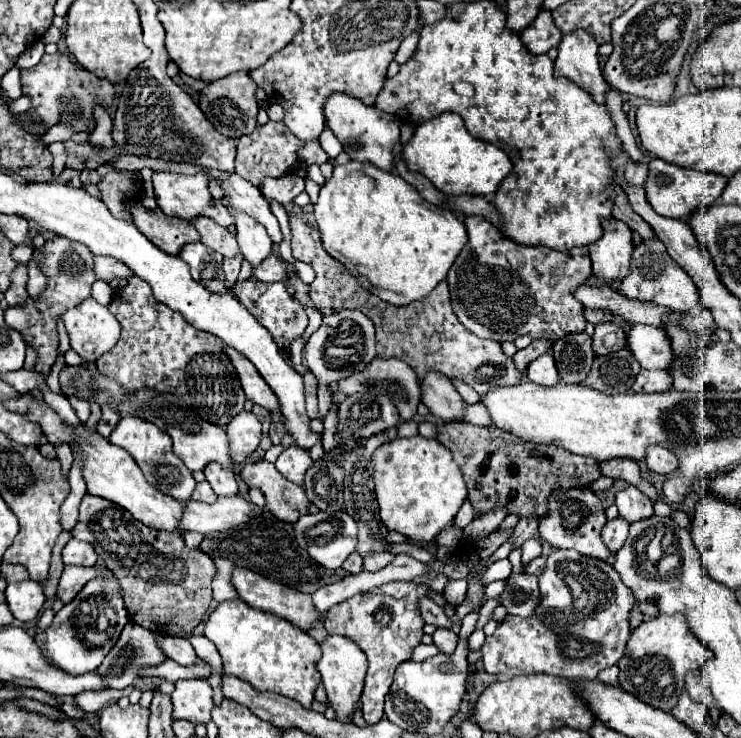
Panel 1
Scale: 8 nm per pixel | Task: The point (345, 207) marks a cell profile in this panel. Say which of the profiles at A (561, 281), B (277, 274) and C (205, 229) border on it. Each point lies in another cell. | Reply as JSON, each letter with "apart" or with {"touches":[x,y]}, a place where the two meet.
{"A":{"touches":[460,250]},"B":"apart","C":"apart"}

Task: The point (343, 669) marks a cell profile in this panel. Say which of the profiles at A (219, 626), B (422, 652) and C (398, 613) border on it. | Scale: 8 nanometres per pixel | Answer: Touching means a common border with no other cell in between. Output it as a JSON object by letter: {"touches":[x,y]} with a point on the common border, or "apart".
{"A":{"touches":[316,662]},"B":"apart","C":{"touches":[363,652]}}

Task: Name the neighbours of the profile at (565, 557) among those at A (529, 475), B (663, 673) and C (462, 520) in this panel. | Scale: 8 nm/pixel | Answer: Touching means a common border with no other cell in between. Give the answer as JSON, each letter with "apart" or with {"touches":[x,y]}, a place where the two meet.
{"A":"apart","B":{"touches":[626,646]},"C":"apart"}

